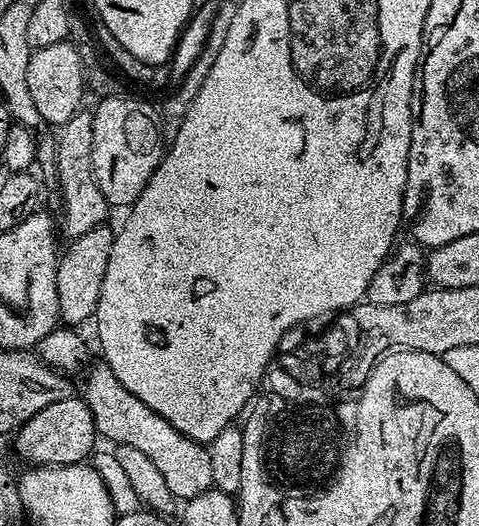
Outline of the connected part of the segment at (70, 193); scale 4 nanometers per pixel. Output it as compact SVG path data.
M82 108L77 111L75 116L71 116L71 120L67 120L61 127L56 131L55 141L57 144L57 179L61 185L59 191L59 197L61 197L61 210L65 215L59 218L59 230L62 235L66 234L66 239L72 240L83 236L83 232L91 232L91 228L102 225L108 219L111 213L111 207L107 199L103 196L103 192L99 192L99 184L95 180L95 172L93 171L93 141L95 140L95 128L93 127L93 110L89 108Z

